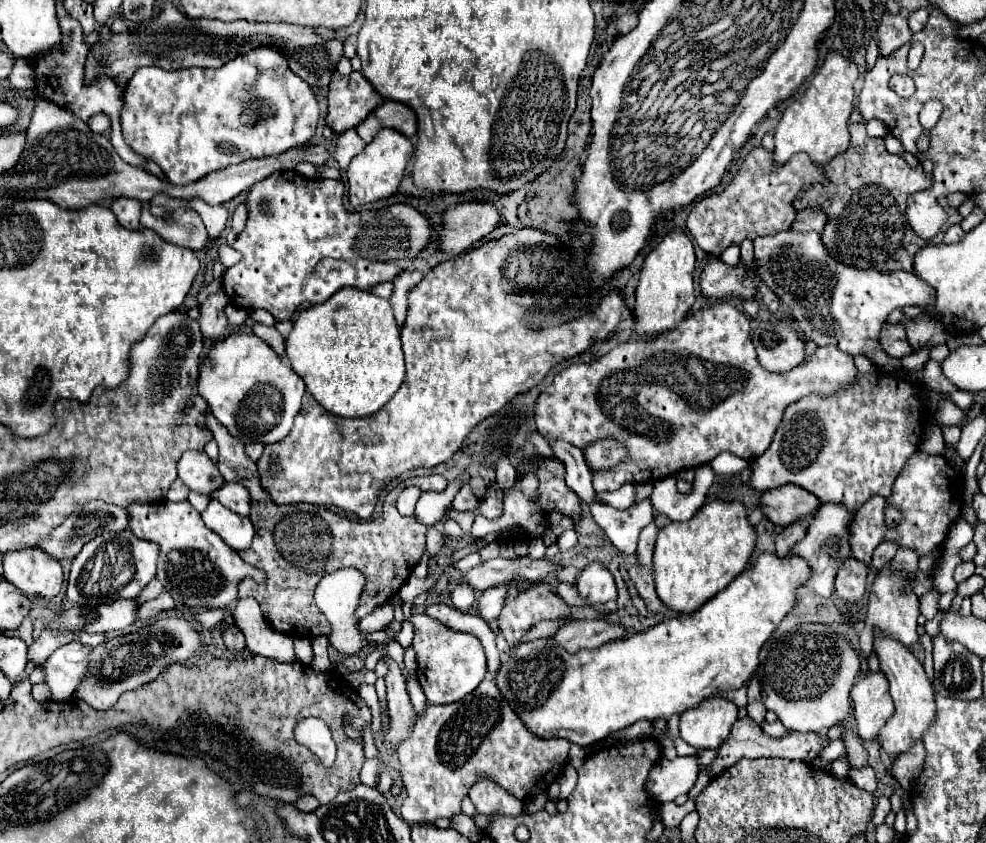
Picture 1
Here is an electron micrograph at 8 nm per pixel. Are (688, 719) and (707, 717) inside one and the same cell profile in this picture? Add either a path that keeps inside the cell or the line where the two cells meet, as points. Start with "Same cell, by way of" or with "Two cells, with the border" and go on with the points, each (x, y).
Same cell, by way of (690, 717)

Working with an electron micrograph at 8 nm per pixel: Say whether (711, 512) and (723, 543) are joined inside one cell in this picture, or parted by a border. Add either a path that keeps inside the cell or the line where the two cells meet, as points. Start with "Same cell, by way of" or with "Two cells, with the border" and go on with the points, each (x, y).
Same cell, by way of (718, 528)

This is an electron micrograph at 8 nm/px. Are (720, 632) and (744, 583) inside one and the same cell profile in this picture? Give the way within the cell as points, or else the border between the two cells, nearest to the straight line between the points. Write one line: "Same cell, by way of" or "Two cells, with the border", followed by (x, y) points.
Same cell, by way of (727, 633), (733, 617)

